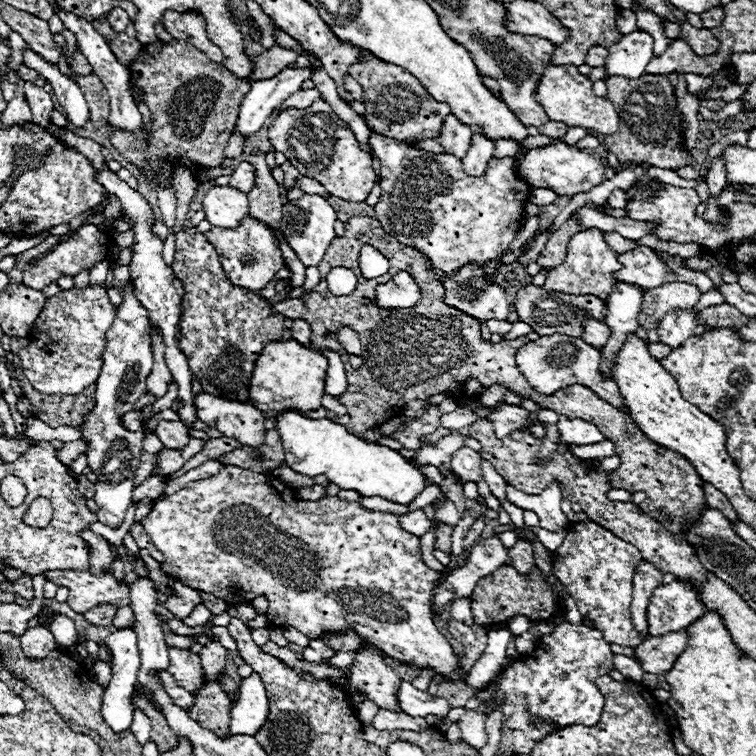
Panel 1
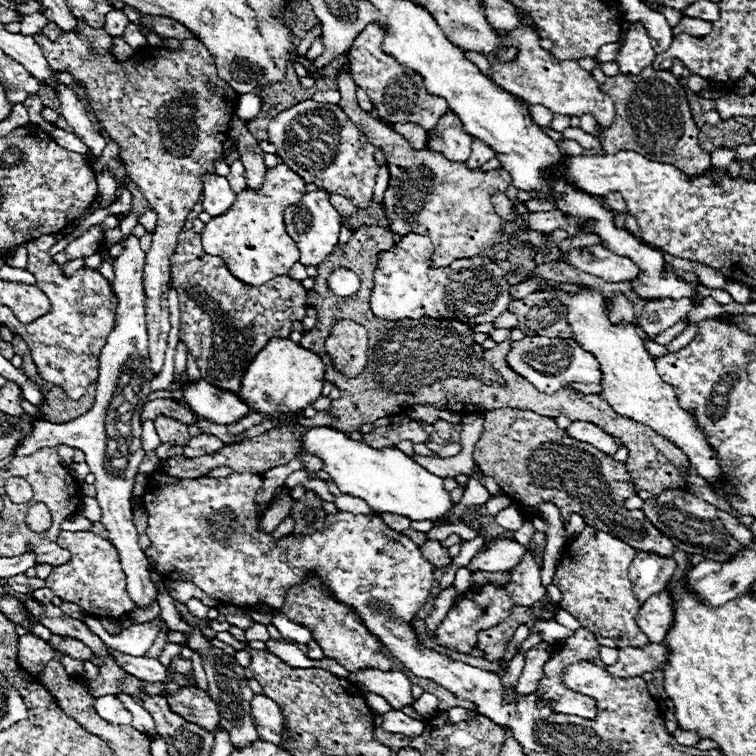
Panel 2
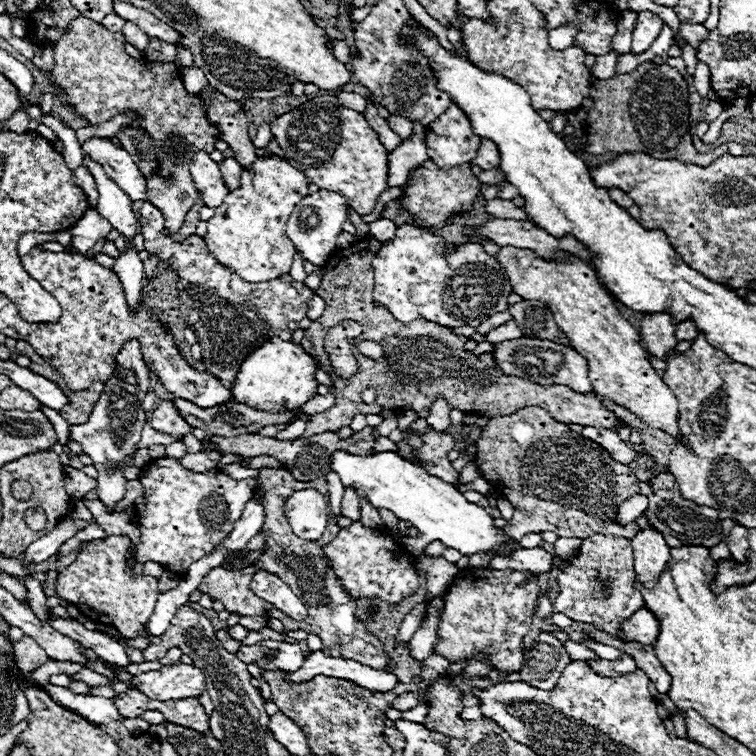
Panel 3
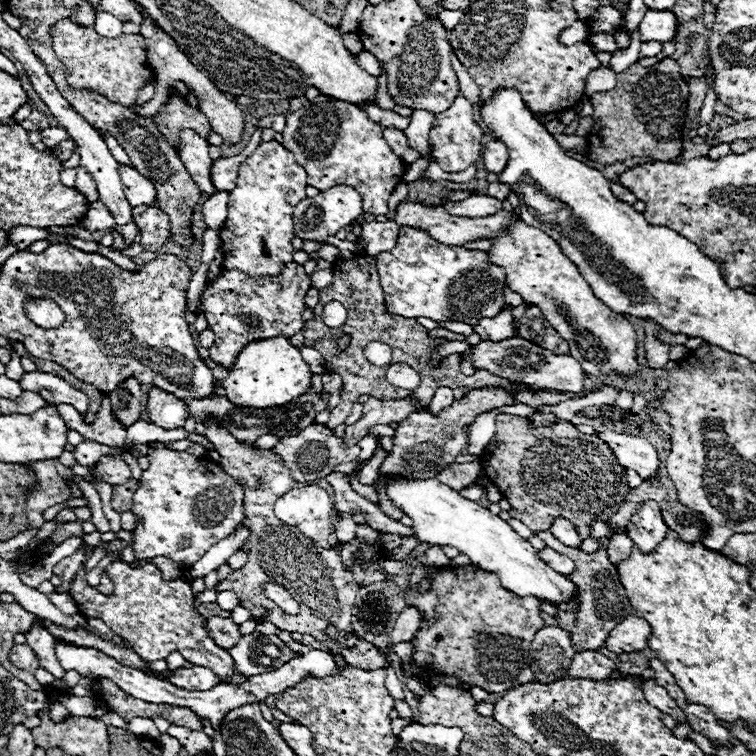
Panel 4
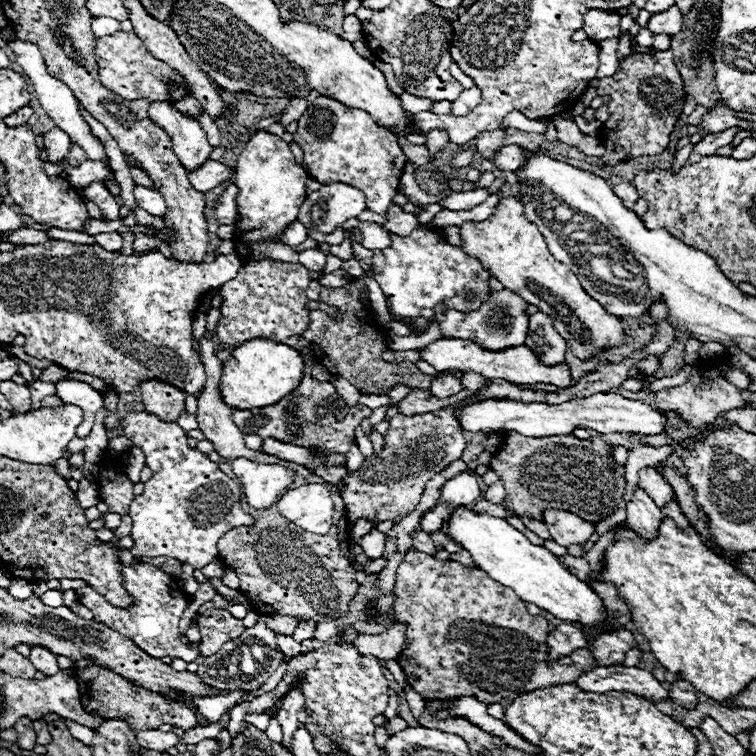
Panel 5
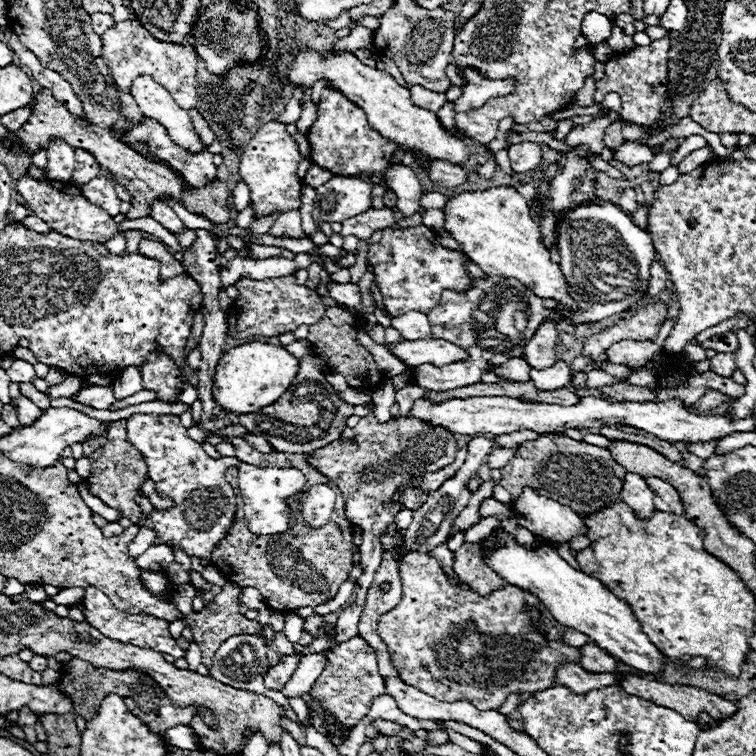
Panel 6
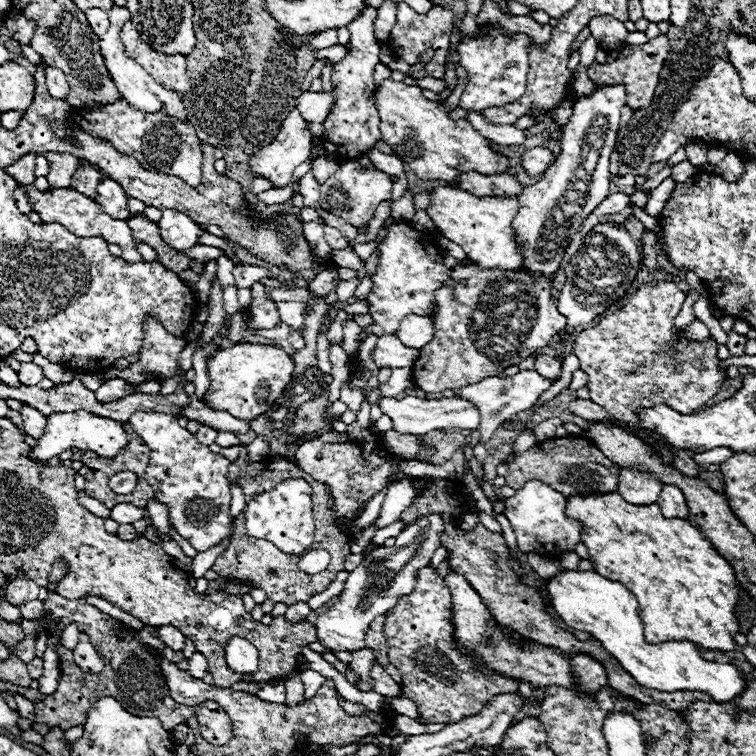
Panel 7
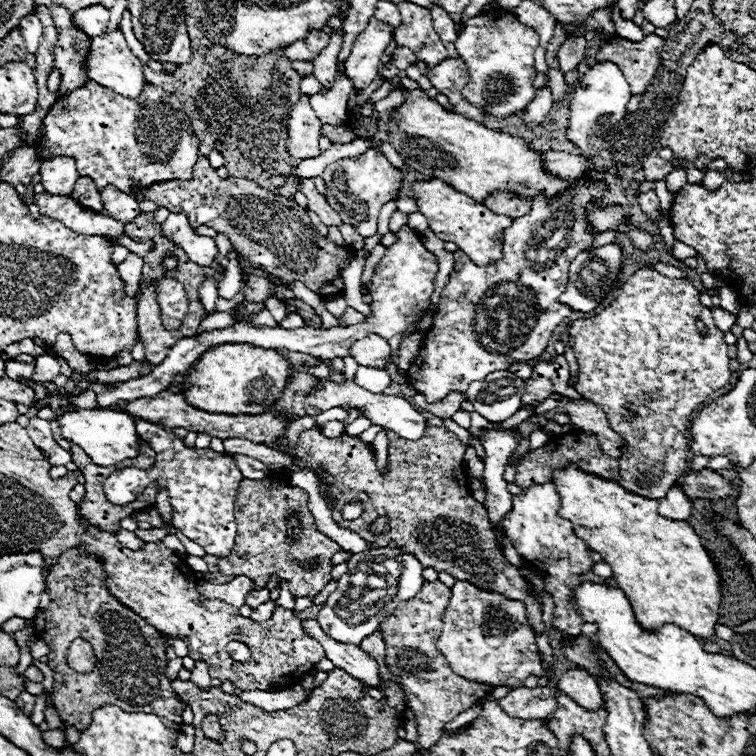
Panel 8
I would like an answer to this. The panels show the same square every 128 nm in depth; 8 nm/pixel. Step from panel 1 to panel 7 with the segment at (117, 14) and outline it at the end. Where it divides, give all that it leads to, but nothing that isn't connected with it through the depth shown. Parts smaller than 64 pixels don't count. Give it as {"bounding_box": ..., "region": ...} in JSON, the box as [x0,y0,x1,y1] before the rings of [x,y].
{"bounding_box":[86,8,110,36],"region":[[[90,8],[90,10],[86,10],[86,18],[88,18],[88,24],[92,26],[92,30],[94,30],[98,36],[106,34],[106,30],[108,30],[108,26],[110,26],[110,22],[108,22],[108,12],[104,12],[104,10],[100,10],[100,8]]]}

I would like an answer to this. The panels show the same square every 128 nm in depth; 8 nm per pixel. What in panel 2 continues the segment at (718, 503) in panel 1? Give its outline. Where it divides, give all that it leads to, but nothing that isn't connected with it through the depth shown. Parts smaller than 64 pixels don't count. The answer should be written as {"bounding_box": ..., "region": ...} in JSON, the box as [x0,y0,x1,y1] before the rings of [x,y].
{"bounding_box":[718,510,750,544],"region":[[[718,510],[718,518],[724,522],[726,530],[728,530],[734,538],[738,538],[738,542],[742,542],[742,544],[750,544],[750,530],[748,530],[748,526],[740,524],[738,518],[730,516],[730,514],[724,512],[724,510]]]}

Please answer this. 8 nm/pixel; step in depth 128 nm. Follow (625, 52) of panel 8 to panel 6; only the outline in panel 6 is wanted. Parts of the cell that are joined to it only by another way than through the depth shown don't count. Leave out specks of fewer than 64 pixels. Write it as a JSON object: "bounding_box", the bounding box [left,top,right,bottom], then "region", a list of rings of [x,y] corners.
{"bounding_box":[594,36,672,128],"region":[[[666,36],[654,40],[650,46],[638,46],[636,50],[614,56],[606,64],[604,78],[596,82],[596,94],[594,94],[596,104],[600,104],[608,92],[618,92],[622,100],[620,116],[626,122],[648,128],[656,120],[666,120],[672,108],[670,98],[666,96],[668,94],[668,50],[670,50],[670,40]]]}

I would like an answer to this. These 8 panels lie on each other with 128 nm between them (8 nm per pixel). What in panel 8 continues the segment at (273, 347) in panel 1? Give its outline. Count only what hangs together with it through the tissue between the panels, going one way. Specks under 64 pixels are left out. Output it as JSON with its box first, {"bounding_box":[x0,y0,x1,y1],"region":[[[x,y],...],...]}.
{"bounding_box":[184,344,290,414],"region":[[[220,344],[206,350],[184,382],[186,400],[218,414],[262,414],[280,398],[290,376],[290,362],[276,350],[252,344]]]}

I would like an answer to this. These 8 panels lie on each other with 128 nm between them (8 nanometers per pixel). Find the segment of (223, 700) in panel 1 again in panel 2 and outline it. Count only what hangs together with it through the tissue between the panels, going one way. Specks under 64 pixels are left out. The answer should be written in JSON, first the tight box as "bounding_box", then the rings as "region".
{"bounding_box":[168,686,220,732],"region":[[[198,686],[182,688],[182,692],[174,698],[168,698],[168,702],[170,708],[176,714],[182,714],[182,718],[186,718],[188,722],[194,722],[196,726],[202,726],[210,732],[218,730],[220,712],[218,706],[212,702],[210,694],[206,694],[206,690],[200,690]]]}

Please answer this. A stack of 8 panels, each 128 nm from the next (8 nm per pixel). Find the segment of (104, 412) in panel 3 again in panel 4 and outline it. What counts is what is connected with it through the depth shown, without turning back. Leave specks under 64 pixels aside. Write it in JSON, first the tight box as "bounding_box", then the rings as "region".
{"bounding_box":[108,376,144,426],"region":[[[130,376],[124,382],[118,384],[116,390],[108,392],[110,398],[110,406],[112,406],[112,414],[114,418],[122,424],[122,426],[132,426],[134,422],[138,422],[140,412],[142,412],[142,402],[144,402],[144,392],[140,382]]]}

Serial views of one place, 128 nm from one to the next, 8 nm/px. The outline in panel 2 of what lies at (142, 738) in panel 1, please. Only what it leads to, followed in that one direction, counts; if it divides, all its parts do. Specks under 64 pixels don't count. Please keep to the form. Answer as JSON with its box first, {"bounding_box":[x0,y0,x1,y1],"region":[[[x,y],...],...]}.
{"bounding_box":[116,694,156,738],"region":[[[116,694],[116,696],[118,696],[120,702],[130,710],[130,714],[132,714],[132,726],[134,726],[138,732],[148,734],[148,738],[154,736],[156,730],[154,730],[154,720],[152,720],[152,716],[150,716],[140,704],[136,704],[136,702],[132,700],[132,696],[128,696],[128,694]]]}

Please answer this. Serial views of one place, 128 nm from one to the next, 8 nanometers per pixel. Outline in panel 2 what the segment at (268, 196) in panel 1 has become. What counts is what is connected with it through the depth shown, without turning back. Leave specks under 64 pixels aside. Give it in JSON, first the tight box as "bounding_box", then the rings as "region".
{"bounding_box":[230,116,264,190],"region":[[[234,116],[230,120],[230,138],[238,140],[238,154],[240,160],[246,166],[246,178],[248,178],[248,188],[250,190],[260,190],[264,184],[264,150],[260,144],[254,140],[254,136],[248,132],[244,122],[238,122]]]}

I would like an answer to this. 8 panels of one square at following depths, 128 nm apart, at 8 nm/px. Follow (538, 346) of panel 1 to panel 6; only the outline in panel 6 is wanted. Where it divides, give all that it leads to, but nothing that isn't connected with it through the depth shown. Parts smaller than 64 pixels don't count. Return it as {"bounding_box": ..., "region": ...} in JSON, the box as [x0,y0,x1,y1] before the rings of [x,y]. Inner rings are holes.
{"bounding_box":[388,338,530,382],"region":[[[424,338],[424,340],[404,340],[402,344],[388,346],[394,356],[398,356],[408,366],[420,364],[434,364],[446,366],[452,362],[460,362],[468,358],[468,352],[452,342],[438,340],[438,338]],[[524,356],[510,358],[502,366],[492,366],[490,372],[494,372],[496,376],[500,376],[504,380],[510,380],[510,382],[528,382],[530,380],[530,364],[524,360]]]}

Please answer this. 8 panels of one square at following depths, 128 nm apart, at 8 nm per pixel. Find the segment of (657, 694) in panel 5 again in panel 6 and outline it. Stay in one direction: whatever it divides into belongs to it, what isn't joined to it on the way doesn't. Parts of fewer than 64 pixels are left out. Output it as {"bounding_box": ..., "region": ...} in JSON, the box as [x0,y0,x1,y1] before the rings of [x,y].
{"bounding_box":[556,664,620,694],"region":[[[562,664],[556,670],[556,684],[564,684],[566,688],[574,690],[576,694],[590,692],[590,690],[602,690],[606,686],[618,686],[620,674],[594,674],[584,670],[580,664]]]}

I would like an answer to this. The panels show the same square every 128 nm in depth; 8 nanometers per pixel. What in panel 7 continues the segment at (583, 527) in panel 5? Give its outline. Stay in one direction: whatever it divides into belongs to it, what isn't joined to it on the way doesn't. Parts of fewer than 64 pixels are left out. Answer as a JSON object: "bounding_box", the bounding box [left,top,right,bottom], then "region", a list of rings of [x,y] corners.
{"bounding_box":[503,480,580,556],"region":[[[530,480],[526,482],[520,490],[516,490],[516,494],[504,500],[505,510],[503,515],[510,520],[510,526],[516,534],[518,546],[528,552],[534,550],[542,556],[560,556],[568,550],[574,550],[576,542],[580,542],[580,522],[566,516],[566,498],[562,494],[558,494],[556,490],[552,490],[550,486],[538,482],[538,480]]]}

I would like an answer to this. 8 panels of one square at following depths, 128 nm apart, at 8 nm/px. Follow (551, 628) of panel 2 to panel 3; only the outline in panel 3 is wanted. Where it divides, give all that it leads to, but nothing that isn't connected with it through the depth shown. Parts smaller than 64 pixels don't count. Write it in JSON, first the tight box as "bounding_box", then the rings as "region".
{"bounding_box":[581,640,622,660],"region":[[[582,640],[581,643],[588,646],[588,648],[592,648],[602,660],[616,660],[616,658],[622,654],[618,648],[612,648],[612,646],[606,646],[606,644],[600,644],[600,642],[594,642],[594,640]]]}

